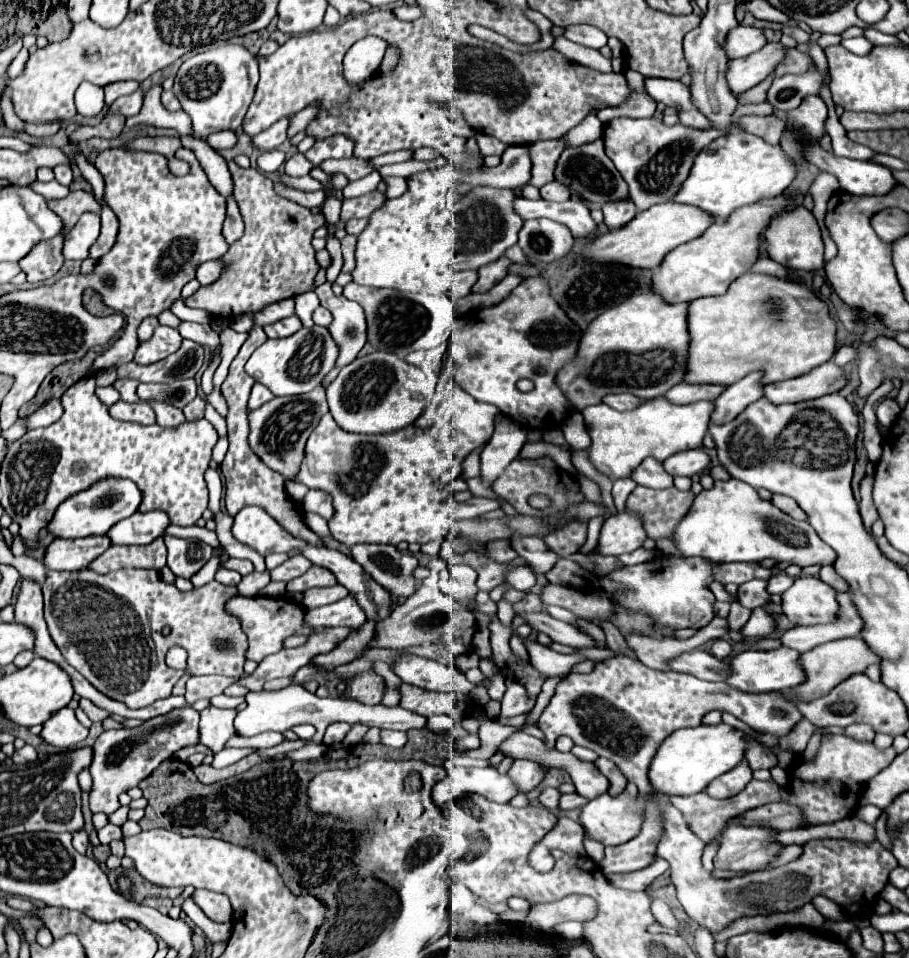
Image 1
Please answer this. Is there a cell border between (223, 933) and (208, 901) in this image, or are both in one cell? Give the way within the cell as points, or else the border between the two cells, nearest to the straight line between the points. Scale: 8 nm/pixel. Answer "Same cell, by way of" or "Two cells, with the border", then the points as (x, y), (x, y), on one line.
Two cells, with the border (191, 897), (191, 899), (202, 909), (202, 912), (204, 912), (204, 914), (206, 914), (208, 918), (214, 920), (214, 922), (231, 923)

